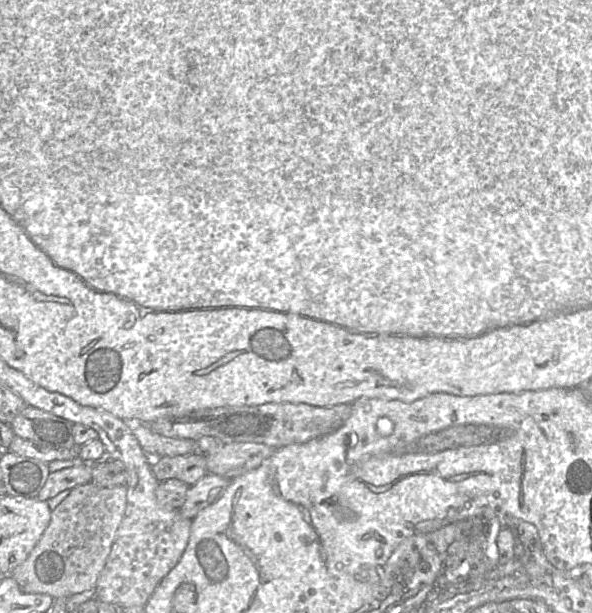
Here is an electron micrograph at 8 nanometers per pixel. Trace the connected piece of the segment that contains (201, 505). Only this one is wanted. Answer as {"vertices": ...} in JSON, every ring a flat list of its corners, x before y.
{"vertices":[[208,473,197,483,190,485,185,502,179,509,180,514,185,518,193,519,220,497,230,481,231,479]]}

